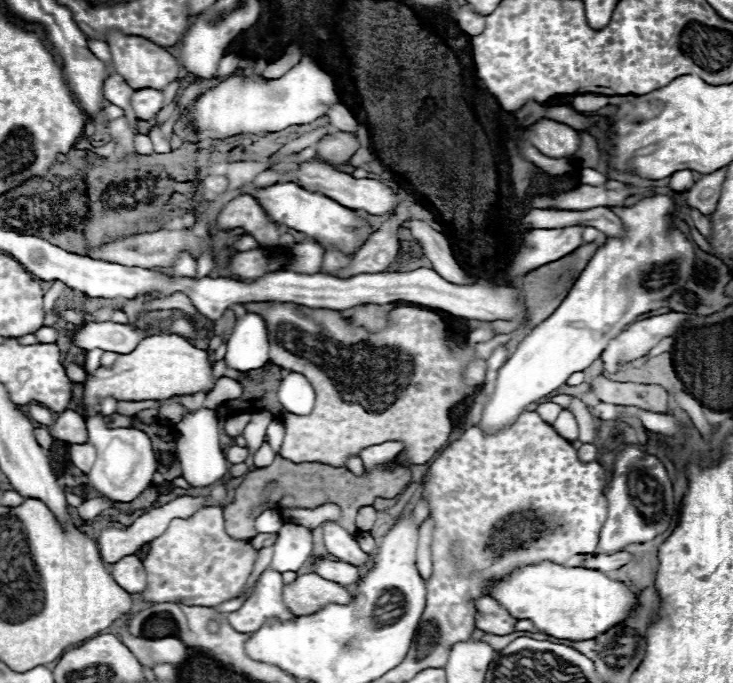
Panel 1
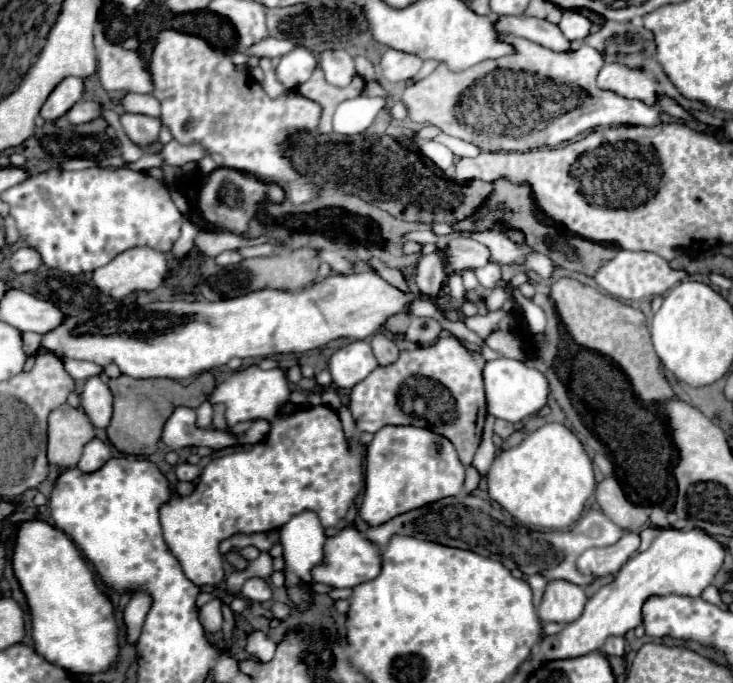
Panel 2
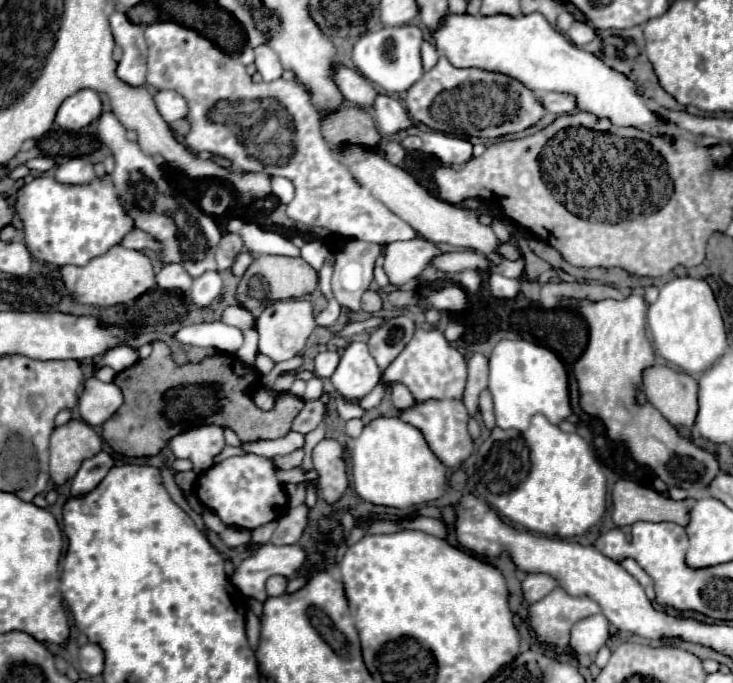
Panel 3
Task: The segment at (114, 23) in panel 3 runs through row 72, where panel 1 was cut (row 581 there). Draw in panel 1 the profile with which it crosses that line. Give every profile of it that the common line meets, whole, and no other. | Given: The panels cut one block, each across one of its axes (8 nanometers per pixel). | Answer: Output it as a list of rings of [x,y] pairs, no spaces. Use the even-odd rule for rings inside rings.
[[[126,556],[114,562],[112,576],[128,592],[142,592],[146,588],[146,574],[138,556]]]

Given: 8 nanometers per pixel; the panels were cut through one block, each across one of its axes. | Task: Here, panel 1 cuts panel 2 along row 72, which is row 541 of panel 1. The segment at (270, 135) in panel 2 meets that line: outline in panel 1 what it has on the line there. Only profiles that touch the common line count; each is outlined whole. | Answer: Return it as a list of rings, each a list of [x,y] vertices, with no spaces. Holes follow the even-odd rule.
[[[220,506],[200,508],[190,518],[172,520],[168,530],[150,542],[150,552],[144,558],[148,584],[142,596],[148,602],[182,602],[216,608],[244,590],[256,556],[258,550],[248,540],[234,540],[226,534]]]

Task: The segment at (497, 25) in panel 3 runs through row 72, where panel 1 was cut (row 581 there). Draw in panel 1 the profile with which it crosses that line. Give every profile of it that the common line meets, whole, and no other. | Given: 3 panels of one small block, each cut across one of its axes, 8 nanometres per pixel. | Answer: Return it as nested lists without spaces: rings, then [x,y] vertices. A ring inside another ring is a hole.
[[[552,562],[530,564],[508,574],[492,586],[490,596],[514,618],[528,618],[538,630],[572,642],[592,640],[608,632],[624,622],[640,604],[636,594],[624,582],[608,578],[604,572],[592,568],[566,568]]]

